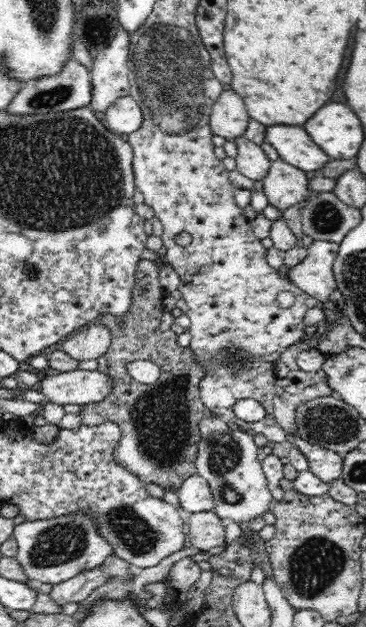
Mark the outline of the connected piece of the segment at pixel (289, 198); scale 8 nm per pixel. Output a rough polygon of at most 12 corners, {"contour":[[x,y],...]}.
{"contour":[[277,158],[263,177],[269,204],[283,213],[306,199],[302,169]]}

